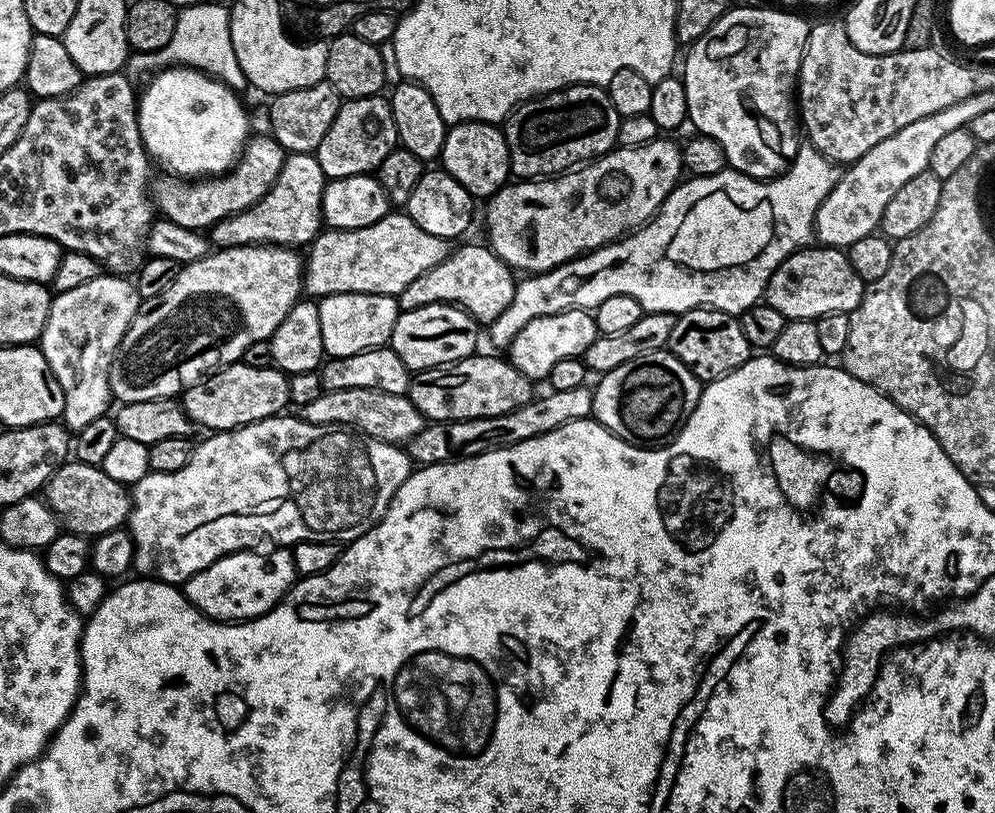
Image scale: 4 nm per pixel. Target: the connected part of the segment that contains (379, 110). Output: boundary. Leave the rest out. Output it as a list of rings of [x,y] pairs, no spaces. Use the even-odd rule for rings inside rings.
[[[383,95],[367,96],[357,100],[344,100],[338,114],[326,130],[326,138],[314,153],[318,166],[322,166],[328,180],[347,176],[367,176],[375,173],[376,167],[398,147],[392,105]]]

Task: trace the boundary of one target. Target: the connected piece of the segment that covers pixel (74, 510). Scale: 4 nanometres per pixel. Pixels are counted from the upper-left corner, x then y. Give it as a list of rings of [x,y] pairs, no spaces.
[[[69,459],[48,480],[42,489],[43,499],[56,511],[61,525],[69,532],[81,532],[83,536],[95,538],[115,528],[125,527],[132,512],[132,498],[129,489],[114,482],[95,464]]]

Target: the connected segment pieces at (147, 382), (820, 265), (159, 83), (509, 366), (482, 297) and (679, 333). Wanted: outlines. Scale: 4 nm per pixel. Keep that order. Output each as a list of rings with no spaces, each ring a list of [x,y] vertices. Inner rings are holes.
[[[247,244],[246,246],[238,246],[237,248],[222,248],[219,250],[209,251],[208,255],[203,256],[200,260],[195,260],[181,267],[178,278],[174,278],[174,282],[170,282],[170,286],[166,286],[166,290],[162,290],[162,294],[158,294],[154,298],[144,300],[137,310],[136,316],[130,322],[130,326],[126,330],[126,334],[122,338],[122,342],[116,348],[116,354],[112,358],[112,367],[108,369],[108,377],[110,378],[110,390],[113,397],[120,404],[129,404],[130,402],[150,402],[151,400],[167,400],[169,398],[179,397],[186,389],[195,384],[201,383],[209,374],[217,371],[221,366],[227,366],[243,361],[246,350],[250,346],[254,346],[254,342],[259,340],[271,341],[274,330],[278,330],[278,322],[282,322],[282,318],[286,318],[286,314],[296,305],[297,300],[302,296],[302,260],[295,256],[293,249],[288,246],[273,246],[271,244]],[[220,342],[230,342],[232,344],[222,352],[220,356],[220,364],[218,362],[218,352],[214,352],[216,344]]]
[[[805,246],[798,252],[791,252],[786,259],[774,270],[774,274],[768,283],[768,289],[764,291],[763,299],[778,314],[782,314],[785,321],[789,320],[817,320],[820,316],[834,314],[835,312],[853,312],[860,305],[864,297],[866,282],[850,266],[847,251],[839,248],[826,248],[823,246]]]
[[[164,66],[151,77],[152,81],[139,93],[136,113],[142,142],[149,157],[164,167],[167,175],[177,178],[215,178],[223,176],[244,151],[249,139],[248,112],[237,93],[215,76],[187,66]]]
[[[473,354],[471,356],[467,356],[466,358],[462,358],[458,362],[454,362],[453,364],[444,364],[441,368],[427,368],[424,372],[415,373],[411,377],[408,391],[406,393],[409,400],[414,402],[414,406],[420,411],[422,415],[424,415],[425,421],[428,422],[451,422],[454,420],[477,420],[478,418],[490,418],[491,416],[501,416],[502,414],[510,414],[511,412],[517,412],[519,408],[522,406],[526,406],[531,400],[534,399],[534,392],[532,392],[532,388],[534,388],[533,381],[529,380],[527,376],[523,376],[515,366],[513,366],[511,359],[502,357],[500,354],[492,354],[496,356],[480,356],[481,354]]]
[[[480,244],[462,245],[457,252],[455,249],[442,263],[434,266],[434,270],[426,270],[422,278],[414,278],[414,282],[410,282],[410,286],[406,286],[398,298],[401,309],[409,312],[418,306],[457,304],[465,308],[477,322],[496,320],[498,314],[510,306],[518,280],[513,269],[502,262],[502,258],[494,255],[491,248]]]
[[[692,308],[676,316],[667,351],[676,355],[697,380],[707,382],[740,368],[753,355],[754,349],[750,342],[746,342],[746,334],[742,334],[737,317],[717,308]]]

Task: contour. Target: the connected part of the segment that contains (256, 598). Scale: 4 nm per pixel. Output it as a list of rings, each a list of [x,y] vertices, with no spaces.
[[[284,546],[273,547],[271,551],[269,556],[263,556],[260,550],[231,552],[185,580],[182,591],[193,606],[213,620],[223,621],[227,618],[232,622],[243,622],[265,616],[284,599],[288,589],[298,579],[291,551]]]

